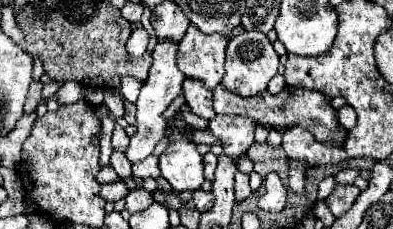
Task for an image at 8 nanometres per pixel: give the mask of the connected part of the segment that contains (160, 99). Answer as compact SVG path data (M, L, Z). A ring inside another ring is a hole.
M165 40L165 42L159 42L155 46L152 52L153 62L151 68L149 68L149 76L141 88L141 94L135 102L137 106L137 134L135 134L135 140L131 140L125 156L129 158L129 162L137 162L137 160L143 160L147 158L155 144L163 138L165 134L165 128L167 128L167 120L163 118L163 110L181 94L181 84L183 84L183 74L179 72L177 68L177 52L178 43L171 42L171 40Z

